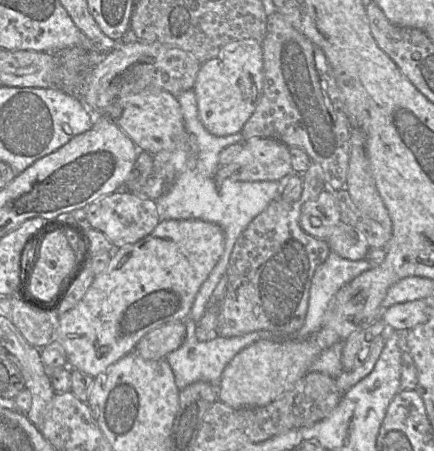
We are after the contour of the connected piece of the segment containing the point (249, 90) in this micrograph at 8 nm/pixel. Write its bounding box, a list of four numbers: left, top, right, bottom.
[193,40,262,136]

